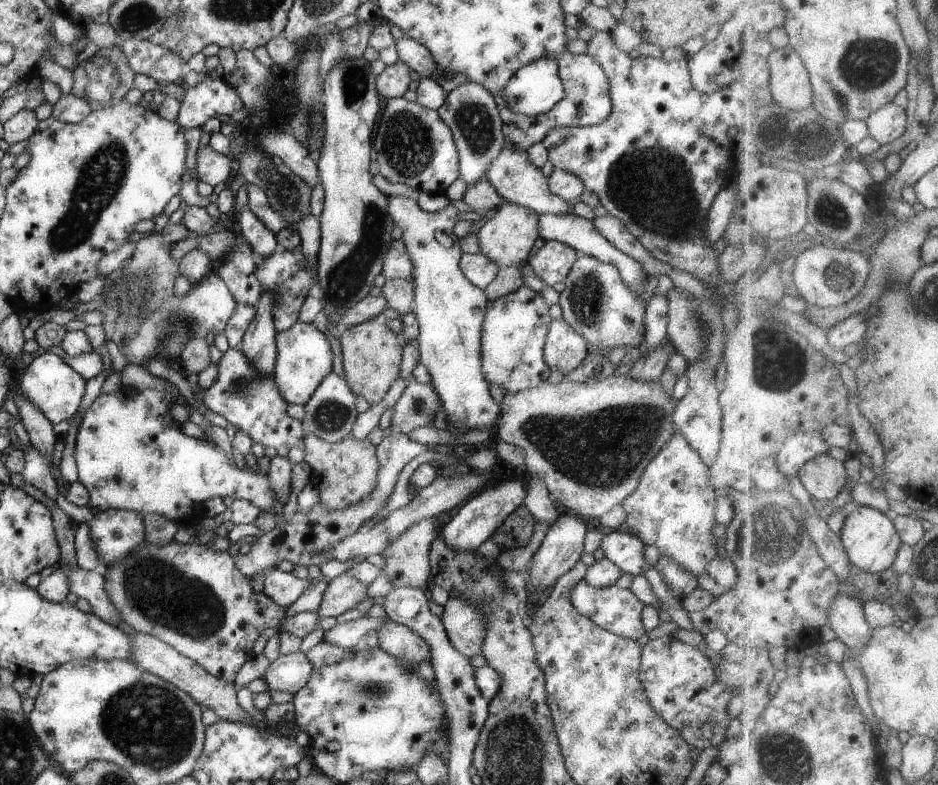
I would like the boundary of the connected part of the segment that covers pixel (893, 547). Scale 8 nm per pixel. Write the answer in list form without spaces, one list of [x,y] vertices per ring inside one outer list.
[[[862,504],[852,505],[842,538],[853,564],[870,573],[884,573],[893,569],[894,562],[898,560],[900,550],[905,544],[895,520],[888,518],[882,510]]]

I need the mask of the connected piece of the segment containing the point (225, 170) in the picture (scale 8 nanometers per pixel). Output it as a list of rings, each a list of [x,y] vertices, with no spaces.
[[[201,146],[197,150],[196,168],[194,171],[200,181],[214,187],[224,183],[230,176],[230,170],[232,170],[231,162],[231,158],[216,152],[216,150],[212,150],[210,146]]]

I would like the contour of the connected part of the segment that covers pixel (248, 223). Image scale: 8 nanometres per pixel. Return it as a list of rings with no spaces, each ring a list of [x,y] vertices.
[[[245,204],[238,212],[236,221],[240,227],[241,237],[254,252],[258,252],[263,258],[270,258],[280,249],[276,235],[264,226],[264,222],[248,208],[248,204]]]

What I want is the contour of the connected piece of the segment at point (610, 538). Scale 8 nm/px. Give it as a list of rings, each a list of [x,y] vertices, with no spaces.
[[[628,530],[607,531],[607,536],[600,544],[605,558],[616,564],[622,573],[629,573],[632,577],[644,575],[649,562],[645,558],[645,546],[640,538]]]

